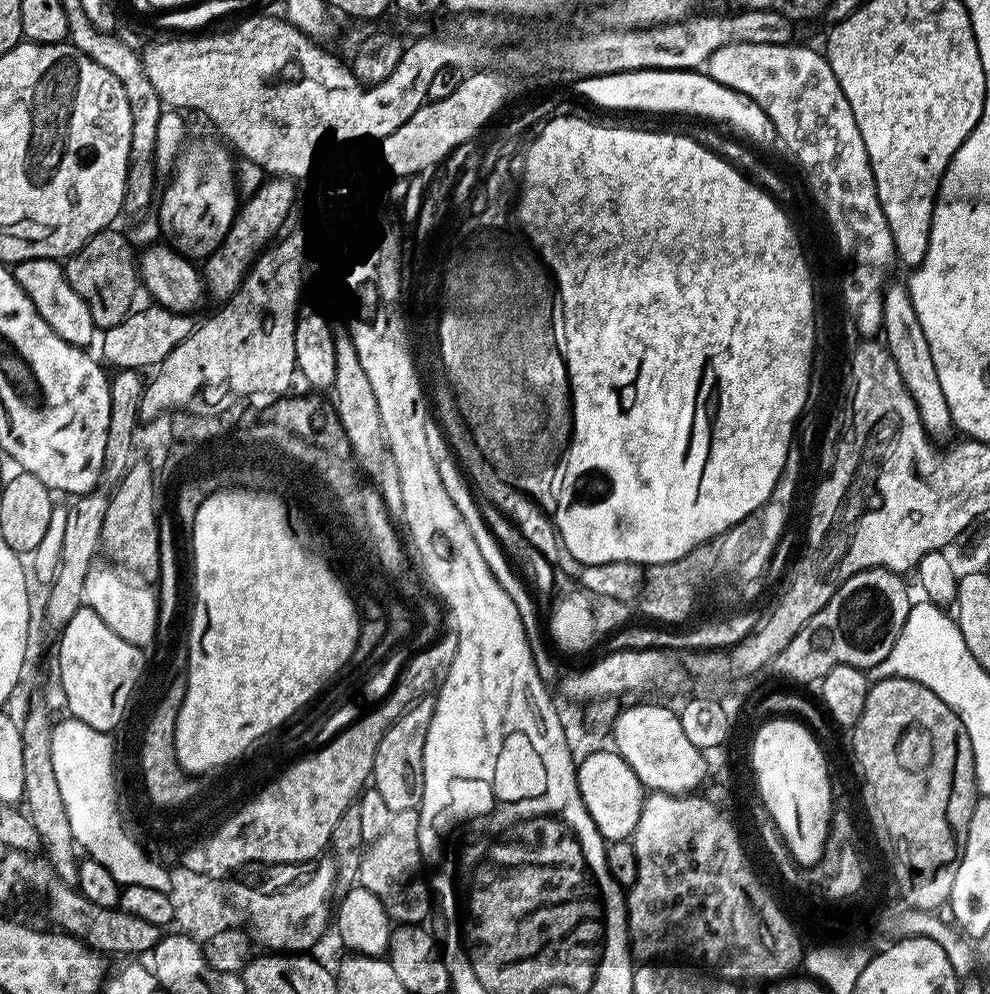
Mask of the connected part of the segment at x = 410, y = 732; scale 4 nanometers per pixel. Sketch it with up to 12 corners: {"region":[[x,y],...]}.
{"region":[[435,695],[382,734],[371,787],[393,814],[420,808]]}

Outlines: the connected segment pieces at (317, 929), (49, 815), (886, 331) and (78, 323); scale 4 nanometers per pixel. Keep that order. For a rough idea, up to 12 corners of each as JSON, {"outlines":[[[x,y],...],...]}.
{"outlines":[[[332,858],[285,892],[233,886],[251,935],[276,954],[304,954],[329,931]],[[54,720],[20,727],[23,807],[53,872],[75,885],[78,845],[52,757]],[[903,283],[885,288],[882,343],[926,434],[954,433],[938,370]],[[61,261],[15,265],[18,286],[58,338],[97,339],[90,310]]]}

